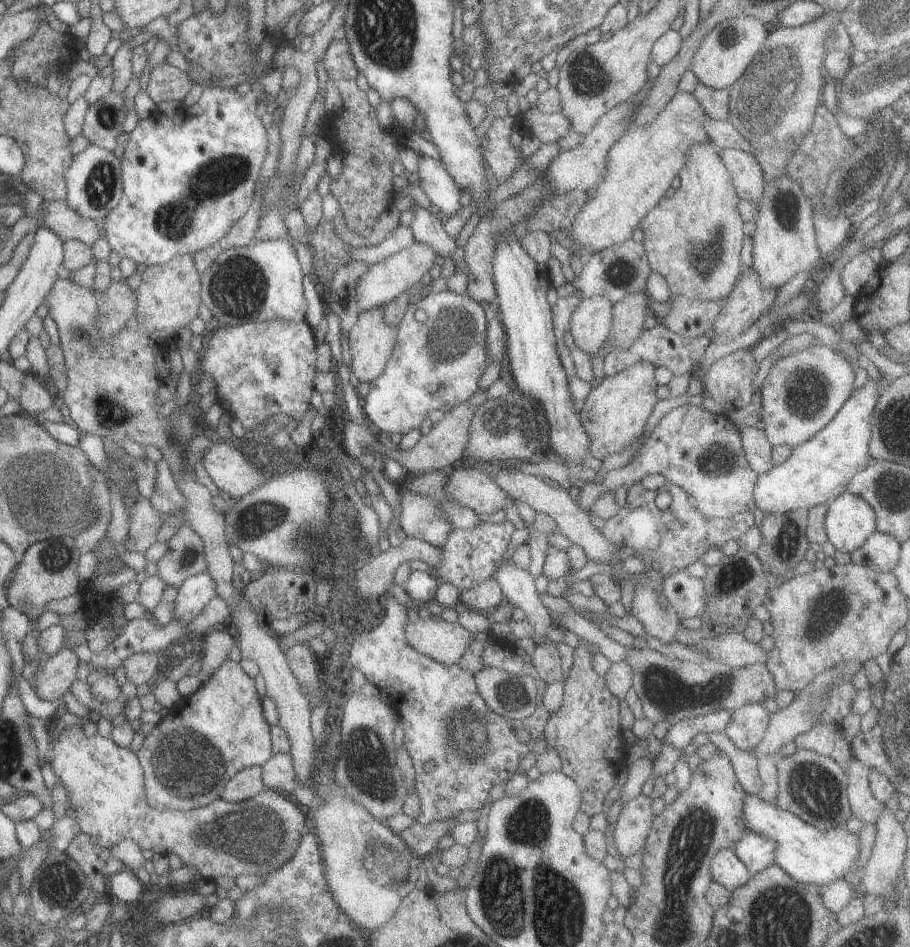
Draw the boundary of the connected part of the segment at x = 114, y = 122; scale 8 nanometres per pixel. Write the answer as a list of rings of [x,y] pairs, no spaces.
[[[109,91],[87,107],[82,120],[80,133],[89,145],[108,150],[113,153],[115,138],[120,133],[121,123],[125,118],[123,108],[123,92]]]

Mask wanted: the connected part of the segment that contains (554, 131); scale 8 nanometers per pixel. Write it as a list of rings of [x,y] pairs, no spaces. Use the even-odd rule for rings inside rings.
[[[533,106],[521,114],[528,135],[533,135],[540,144],[557,143],[568,131],[568,120],[559,113],[542,113]]]

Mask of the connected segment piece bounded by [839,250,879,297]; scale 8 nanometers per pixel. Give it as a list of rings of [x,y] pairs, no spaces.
[[[865,250],[857,253],[841,267],[839,278],[847,294],[855,297],[879,265],[871,260]]]

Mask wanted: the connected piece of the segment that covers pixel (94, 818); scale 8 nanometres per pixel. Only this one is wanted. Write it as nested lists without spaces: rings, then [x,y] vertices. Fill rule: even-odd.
[[[79,725],[68,726],[57,735],[49,744],[47,761],[66,792],[68,810],[75,814],[77,832],[85,833],[90,836],[93,844],[108,849],[123,839],[129,839],[140,849],[151,850],[159,855],[175,854],[183,866],[193,866],[197,870],[195,881],[186,885],[190,888],[195,887],[198,879],[213,882],[220,876],[234,879],[240,874],[265,877],[293,856],[299,839],[307,830],[307,826],[303,824],[305,816],[290,798],[265,788],[255,796],[238,803],[228,803],[216,798],[208,805],[188,811],[151,808],[144,799],[142,770],[136,753],[127,747],[117,746],[107,737],[97,734],[87,736]]]

